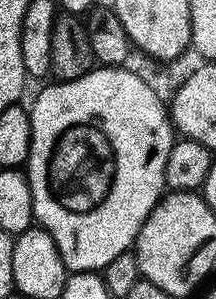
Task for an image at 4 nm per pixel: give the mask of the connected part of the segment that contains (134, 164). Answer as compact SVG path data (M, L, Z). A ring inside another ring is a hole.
M105 67L94 69L86 77L69 83L57 82L56 87L48 87L36 99L36 104L30 107L32 117L32 144L30 157L26 164L26 174L30 181L30 193L34 195L34 213L36 223L54 237L54 245L58 245L58 253L62 253L64 264L72 273L102 273L110 265L110 261L129 254L136 246L136 239L146 225L150 213L160 203L166 194L165 175L166 163L171 150L178 142L178 132L172 125L169 108L156 96L156 91L140 75L121 67Z

